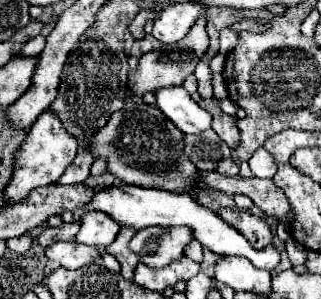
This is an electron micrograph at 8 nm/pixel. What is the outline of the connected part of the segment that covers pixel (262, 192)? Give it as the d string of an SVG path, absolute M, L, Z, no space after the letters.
M200 172L198 186L202 190L220 190L228 194L246 194L262 212L280 216L288 224L288 200L284 192L274 186L272 180L260 178L242 178L242 176L222 176L216 172Z

